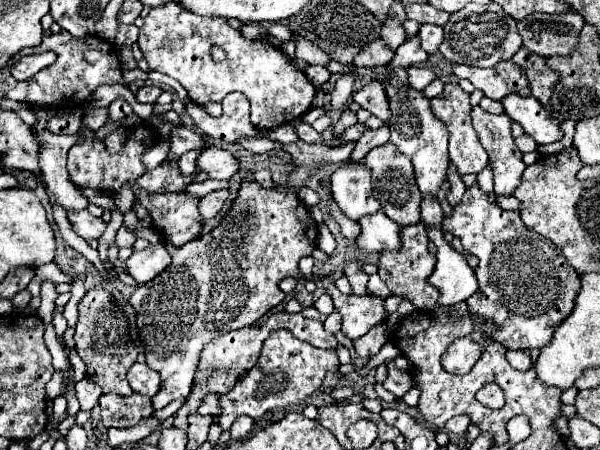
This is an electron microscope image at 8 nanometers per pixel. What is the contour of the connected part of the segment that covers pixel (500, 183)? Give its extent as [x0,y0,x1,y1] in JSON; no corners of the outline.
[472,105,526,197]

